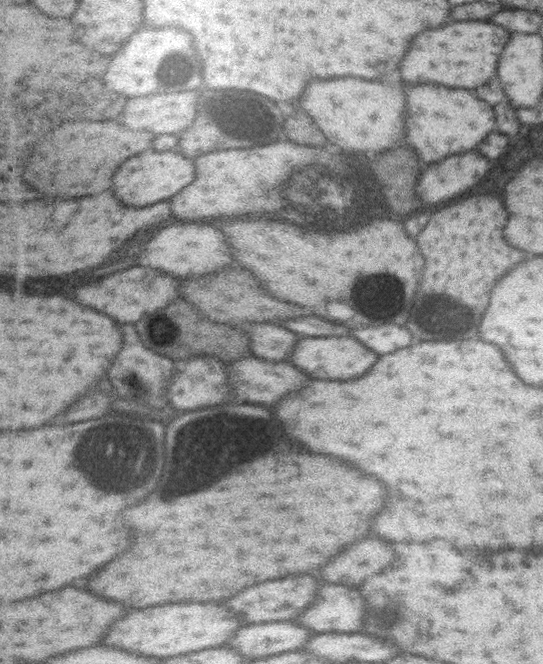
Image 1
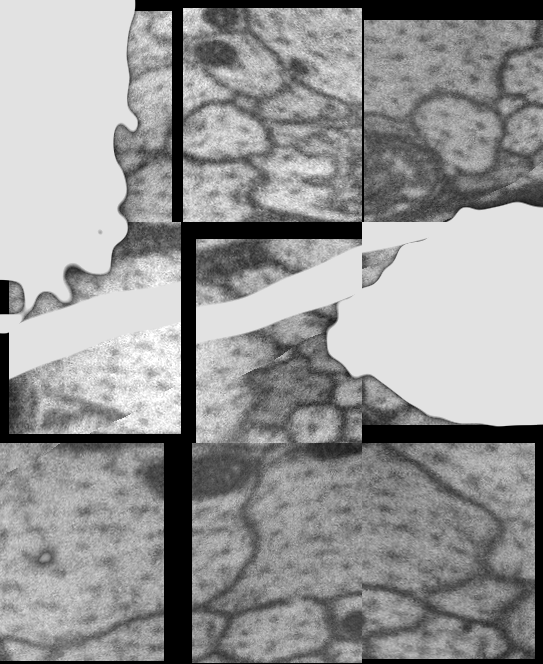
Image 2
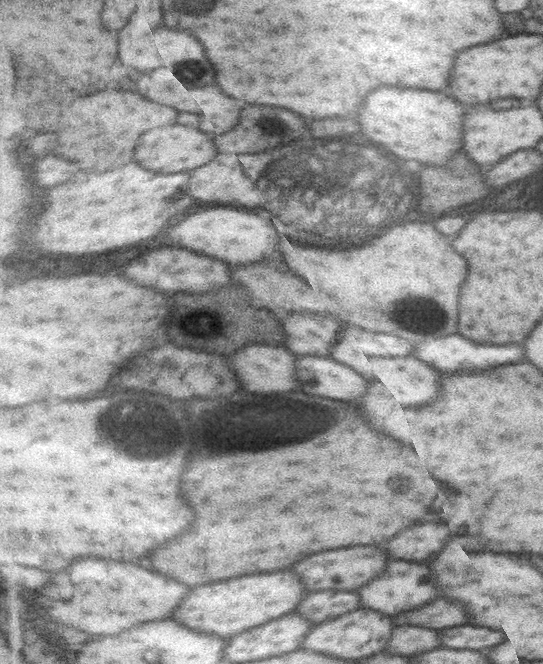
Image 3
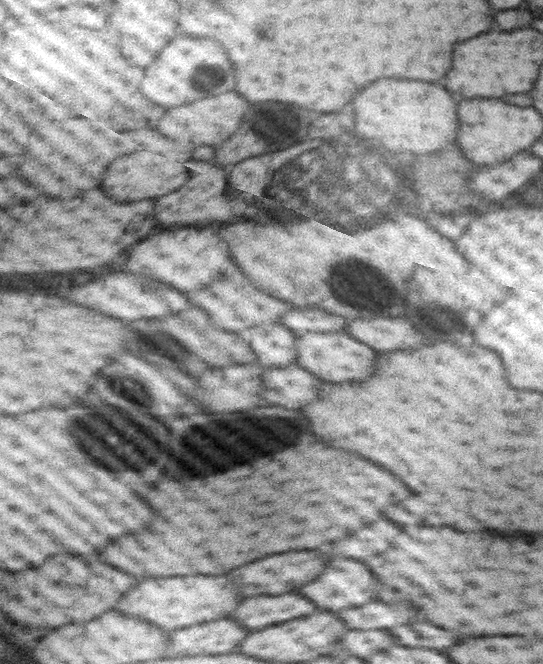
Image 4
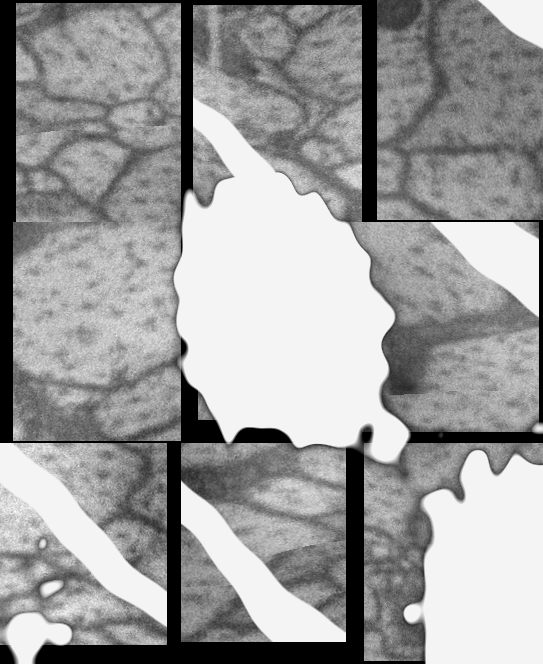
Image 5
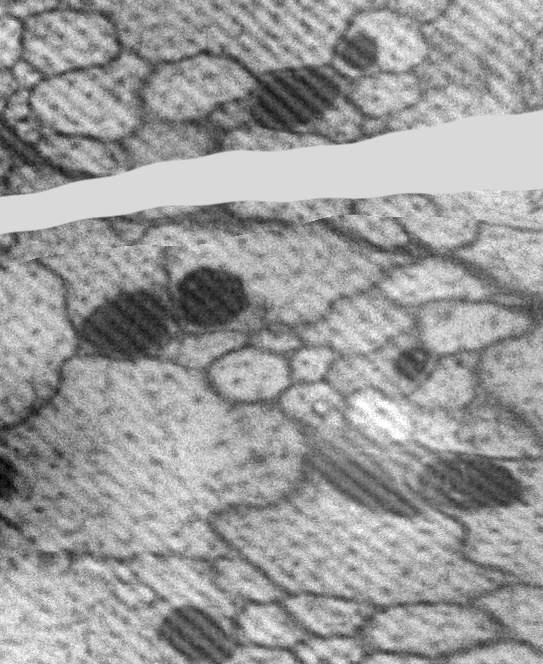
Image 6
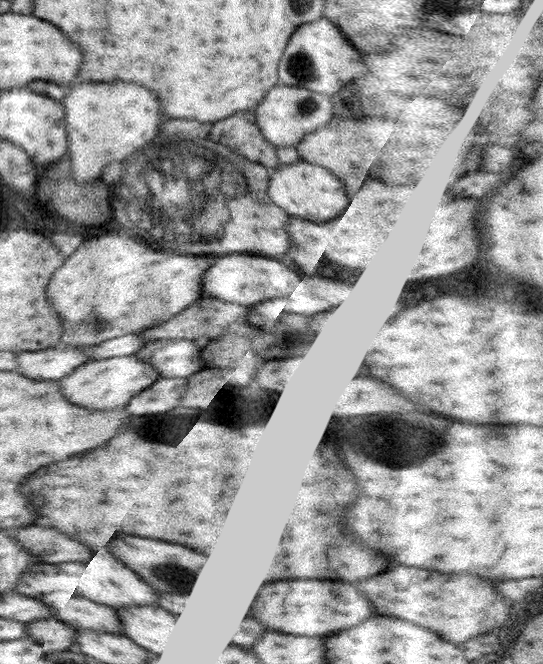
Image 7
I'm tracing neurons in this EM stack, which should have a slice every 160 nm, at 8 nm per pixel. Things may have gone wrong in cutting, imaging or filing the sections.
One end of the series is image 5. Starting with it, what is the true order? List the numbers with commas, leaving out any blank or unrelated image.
5, 2, 7, 3, 4, 1, 6

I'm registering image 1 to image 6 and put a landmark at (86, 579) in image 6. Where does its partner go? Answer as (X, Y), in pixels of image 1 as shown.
(489, 573)

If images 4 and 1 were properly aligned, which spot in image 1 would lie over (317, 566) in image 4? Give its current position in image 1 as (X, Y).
(347, 593)

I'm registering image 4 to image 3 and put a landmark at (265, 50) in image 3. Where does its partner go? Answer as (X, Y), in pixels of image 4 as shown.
(294, 44)

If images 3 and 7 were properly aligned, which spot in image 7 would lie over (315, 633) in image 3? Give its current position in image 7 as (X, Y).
(271, 656)

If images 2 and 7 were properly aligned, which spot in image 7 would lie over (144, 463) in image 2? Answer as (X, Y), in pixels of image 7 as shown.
(407, 434)

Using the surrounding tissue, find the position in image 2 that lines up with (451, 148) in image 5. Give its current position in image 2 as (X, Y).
(282, 598)

